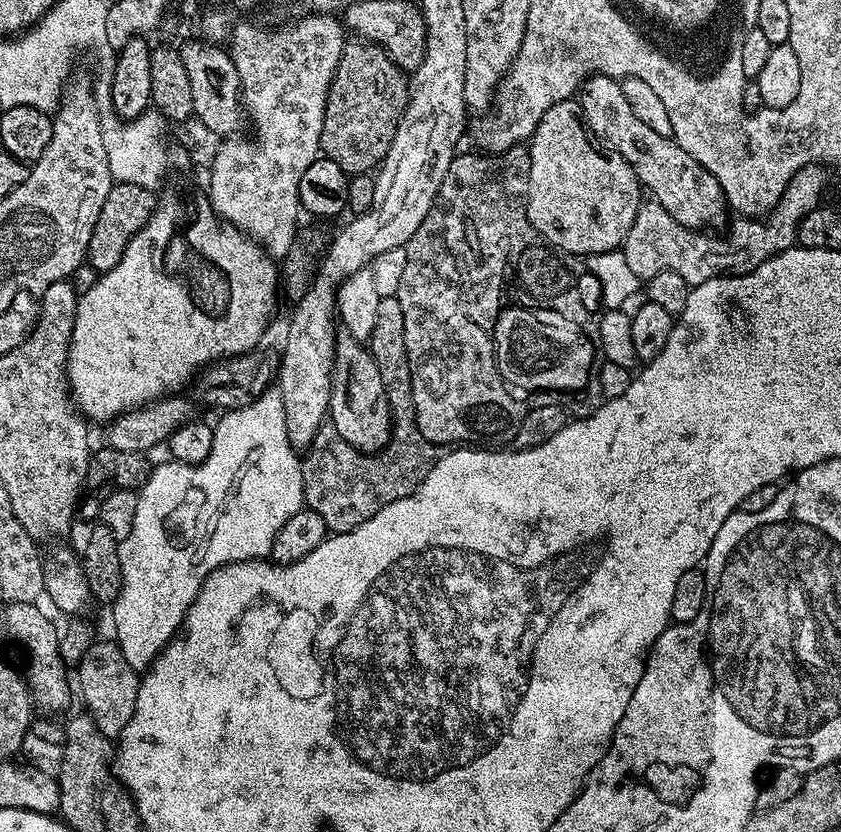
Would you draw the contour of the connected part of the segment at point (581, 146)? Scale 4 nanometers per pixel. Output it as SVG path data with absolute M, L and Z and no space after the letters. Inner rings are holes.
M564 99L550 106L543 114L527 145L530 154L530 182L528 183L528 217L553 248L560 248L572 255L587 258L599 252L614 252L623 245L630 226L642 203L642 185L634 170L618 154L595 136L588 125L583 106L575 99Z

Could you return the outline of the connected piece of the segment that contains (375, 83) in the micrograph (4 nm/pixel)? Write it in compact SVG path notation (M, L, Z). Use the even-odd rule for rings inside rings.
M371 42L345 43L328 87L326 110L320 135L321 149L360 148L357 156L343 156L332 152L330 159L338 162L349 174L368 174L384 163L384 155L394 142L404 110L408 107L410 80L391 56ZM373 167L373 168L372 168Z

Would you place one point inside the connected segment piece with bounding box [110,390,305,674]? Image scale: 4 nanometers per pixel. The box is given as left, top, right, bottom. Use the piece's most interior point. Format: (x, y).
(192, 518)

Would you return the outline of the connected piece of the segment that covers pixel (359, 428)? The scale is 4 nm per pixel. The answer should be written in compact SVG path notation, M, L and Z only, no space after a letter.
M347 334L337 335L336 360L332 363L332 407L330 422L352 448L365 454L380 452L393 435L391 406L385 400L382 374L372 353L361 341Z

